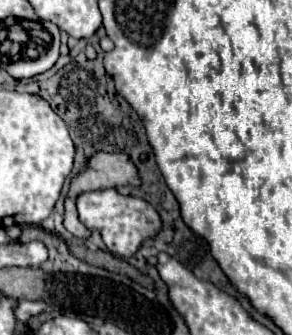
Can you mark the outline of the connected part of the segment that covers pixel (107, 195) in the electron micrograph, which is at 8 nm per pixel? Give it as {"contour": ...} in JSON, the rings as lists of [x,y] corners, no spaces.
{"contour":[[[114,188],[80,194],[76,202],[76,210],[80,222],[92,232],[98,230],[108,250],[120,258],[134,256],[144,240],[154,238],[162,230],[162,218],[150,202],[136,196],[120,196]]]}

